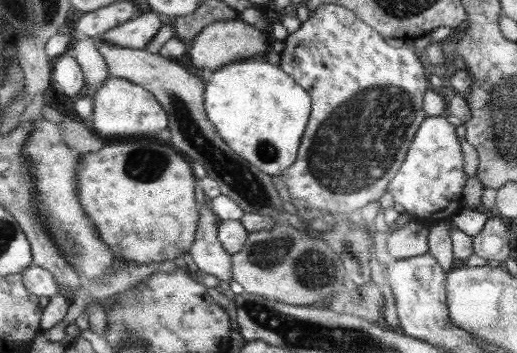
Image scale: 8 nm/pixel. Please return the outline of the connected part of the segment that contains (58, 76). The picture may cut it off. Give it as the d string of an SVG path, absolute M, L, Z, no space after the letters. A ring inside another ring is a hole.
M69 52L52 62L52 89L65 99L77 93L85 93L83 71ZM65 93L65 95L63 95Z

